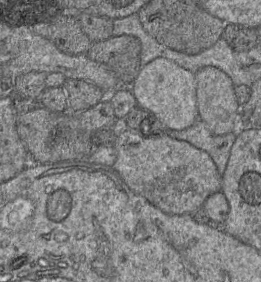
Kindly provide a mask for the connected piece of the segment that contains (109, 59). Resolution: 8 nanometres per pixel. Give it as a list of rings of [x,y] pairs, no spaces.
[[[129,35],[112,36],[93,42],[86,56],[93,61],[106,64],[124,87],[129,87],[142,68],[139,41]]]

